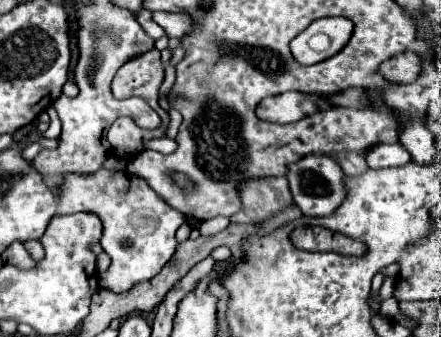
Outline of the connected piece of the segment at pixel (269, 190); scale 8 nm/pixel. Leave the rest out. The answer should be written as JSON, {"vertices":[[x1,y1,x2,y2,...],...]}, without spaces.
{"vertices":[[286,177,246,179,246,183,238,187,238,195,242,209,230,217,232,223,262,223,292,203]]}

